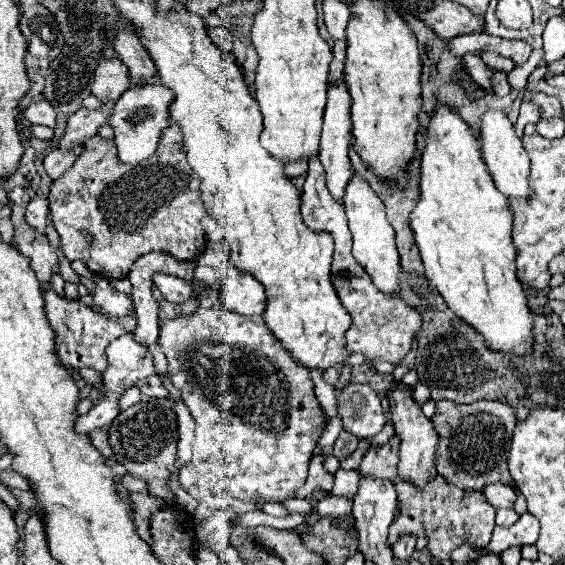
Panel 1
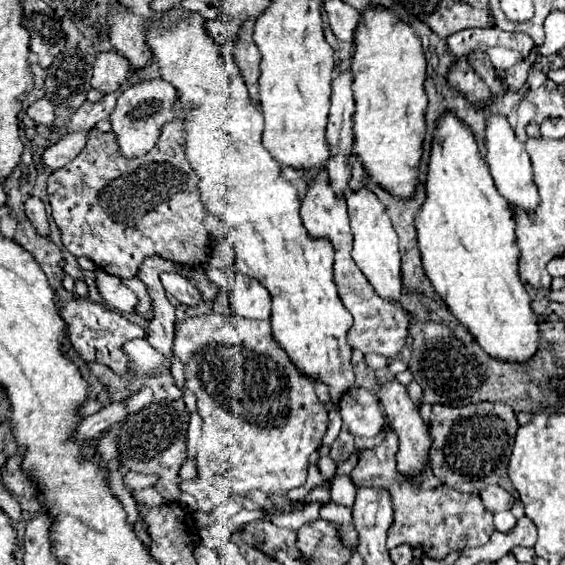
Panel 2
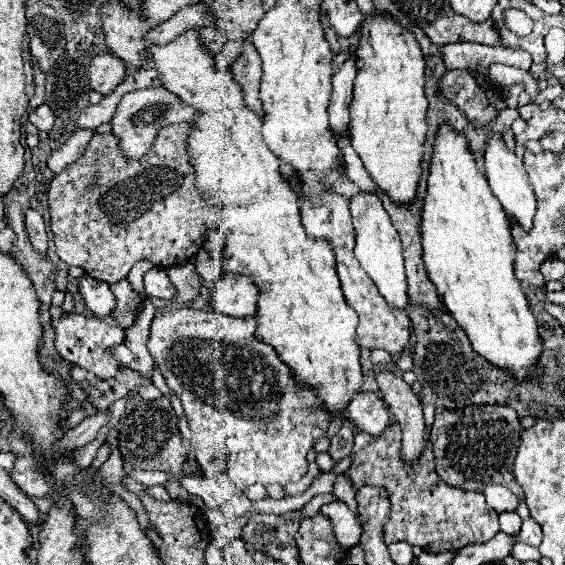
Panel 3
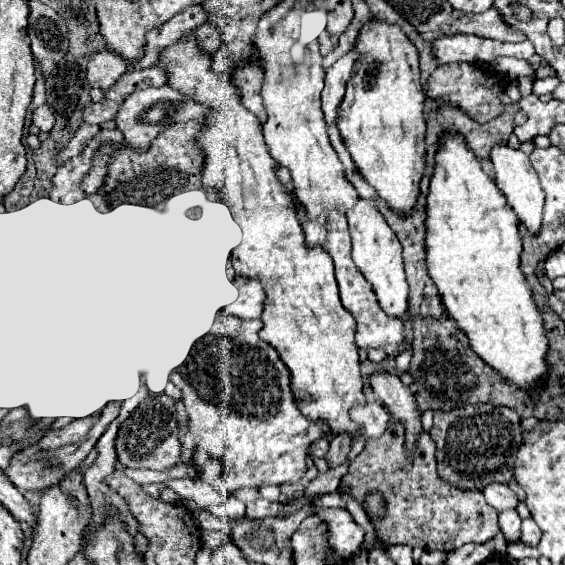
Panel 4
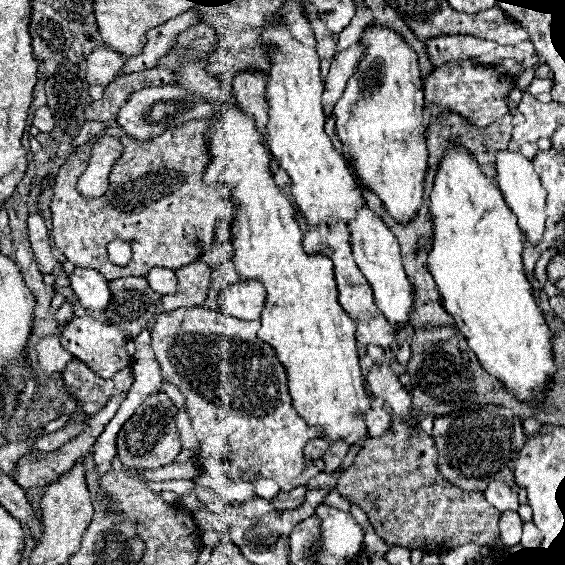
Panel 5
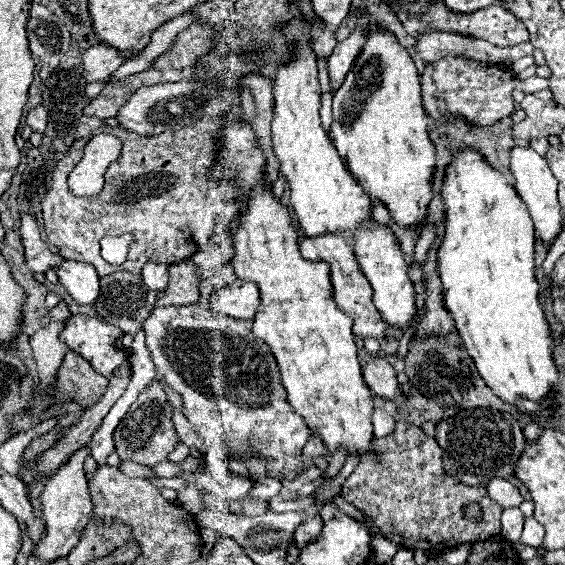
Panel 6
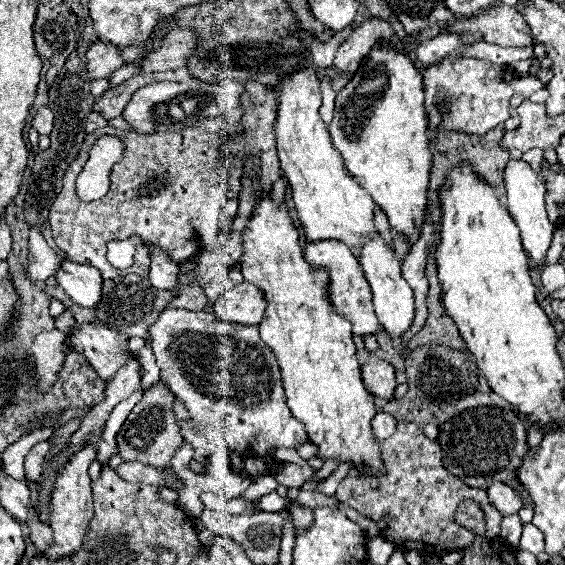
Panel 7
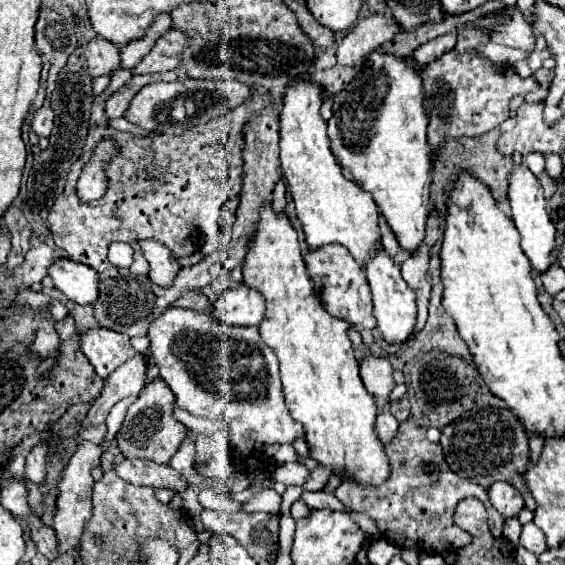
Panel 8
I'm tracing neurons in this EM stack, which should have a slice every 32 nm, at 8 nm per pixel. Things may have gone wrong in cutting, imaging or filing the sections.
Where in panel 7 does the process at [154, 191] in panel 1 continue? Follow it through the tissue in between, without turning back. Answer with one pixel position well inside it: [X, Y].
[157, 192]

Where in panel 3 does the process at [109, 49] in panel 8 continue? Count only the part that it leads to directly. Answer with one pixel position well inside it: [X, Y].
[107, 71]

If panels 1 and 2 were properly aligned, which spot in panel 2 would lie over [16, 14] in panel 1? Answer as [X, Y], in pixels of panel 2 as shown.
[16, 10]

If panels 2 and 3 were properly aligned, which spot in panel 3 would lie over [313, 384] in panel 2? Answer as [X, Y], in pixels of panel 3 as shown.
[311, 381]

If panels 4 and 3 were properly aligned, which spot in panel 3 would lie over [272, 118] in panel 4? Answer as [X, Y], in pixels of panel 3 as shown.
[273, 117]

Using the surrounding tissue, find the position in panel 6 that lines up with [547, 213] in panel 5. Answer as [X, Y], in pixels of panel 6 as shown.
[560, 202]

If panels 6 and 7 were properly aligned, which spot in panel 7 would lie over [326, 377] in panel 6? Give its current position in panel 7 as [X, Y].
[327, 382]

